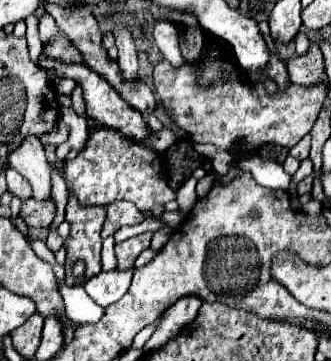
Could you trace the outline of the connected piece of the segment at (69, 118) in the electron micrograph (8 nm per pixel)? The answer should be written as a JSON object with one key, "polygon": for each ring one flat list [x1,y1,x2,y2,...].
{"polygon":[[72,105,68,108,62,108,60,120,70,127,70,134,65,143,57,146,56,157,58,160,65,159,70,150,82,150,88,140,87,120,78,116]]}

